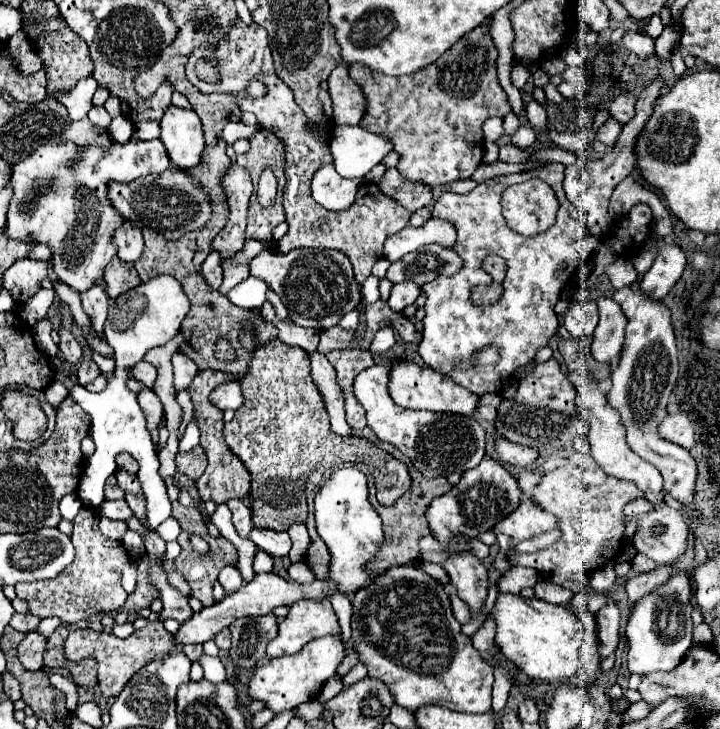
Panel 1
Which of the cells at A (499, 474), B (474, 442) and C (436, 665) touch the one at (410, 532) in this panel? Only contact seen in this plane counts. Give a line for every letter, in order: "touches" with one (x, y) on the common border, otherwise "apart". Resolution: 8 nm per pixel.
A: touches (428, 506)
B: touches (414, 464)
C: touches (392, 566)

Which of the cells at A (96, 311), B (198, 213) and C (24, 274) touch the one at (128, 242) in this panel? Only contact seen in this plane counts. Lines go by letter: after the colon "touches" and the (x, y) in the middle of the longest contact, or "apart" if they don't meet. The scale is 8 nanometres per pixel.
A: apart
B: touches (134, 222)
C: apart

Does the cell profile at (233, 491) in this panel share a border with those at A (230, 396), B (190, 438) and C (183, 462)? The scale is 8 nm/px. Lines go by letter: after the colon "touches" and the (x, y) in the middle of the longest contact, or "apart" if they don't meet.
A: touches (212, 390)
B: touches (198, 430)
C: touches (206, 461)

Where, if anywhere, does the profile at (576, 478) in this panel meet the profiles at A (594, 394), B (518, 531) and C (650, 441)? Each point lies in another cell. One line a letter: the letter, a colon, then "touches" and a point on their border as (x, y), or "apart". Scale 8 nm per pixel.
A: touches (618, 477)
B: touches (544, 510)
C: apart

